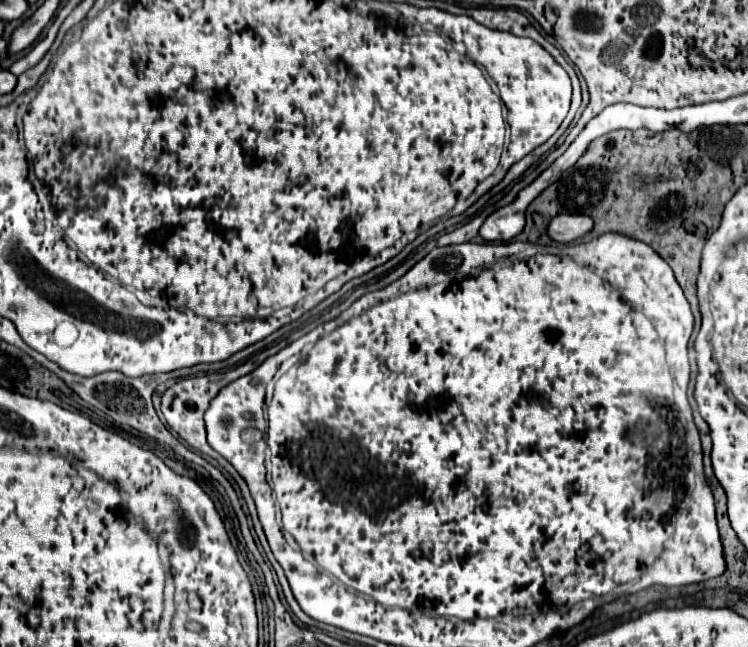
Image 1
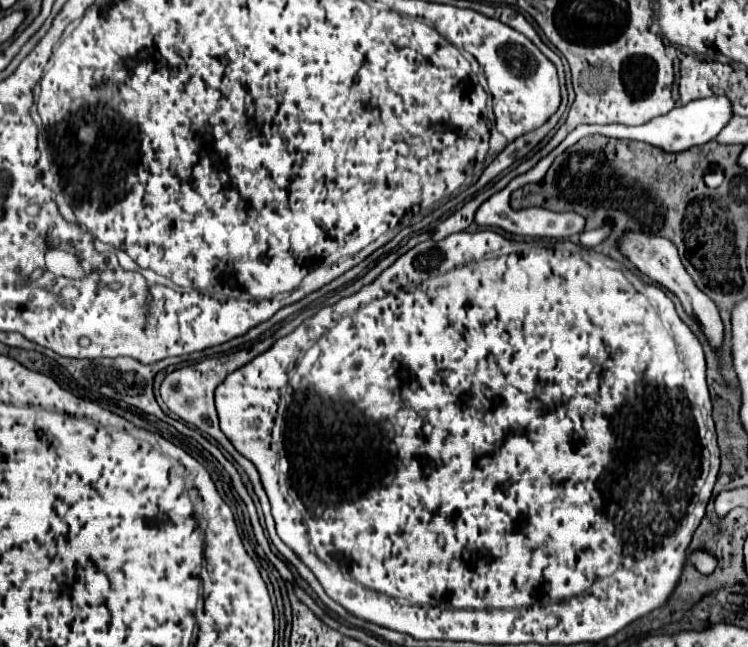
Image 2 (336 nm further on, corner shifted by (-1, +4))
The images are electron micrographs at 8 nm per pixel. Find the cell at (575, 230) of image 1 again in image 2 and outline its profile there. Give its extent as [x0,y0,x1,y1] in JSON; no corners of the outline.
[619,233,723,349]

